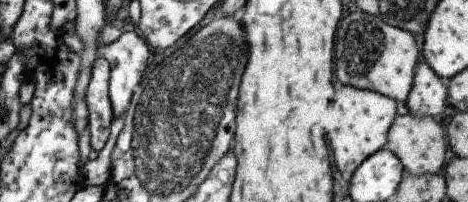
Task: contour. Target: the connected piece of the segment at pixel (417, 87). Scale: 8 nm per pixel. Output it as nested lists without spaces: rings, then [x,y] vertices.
[[[421,59],[415,65],[411,86],[401,108],[414,117],[441,114],[448,105],[446,90],[447,80],[439,78]]]

